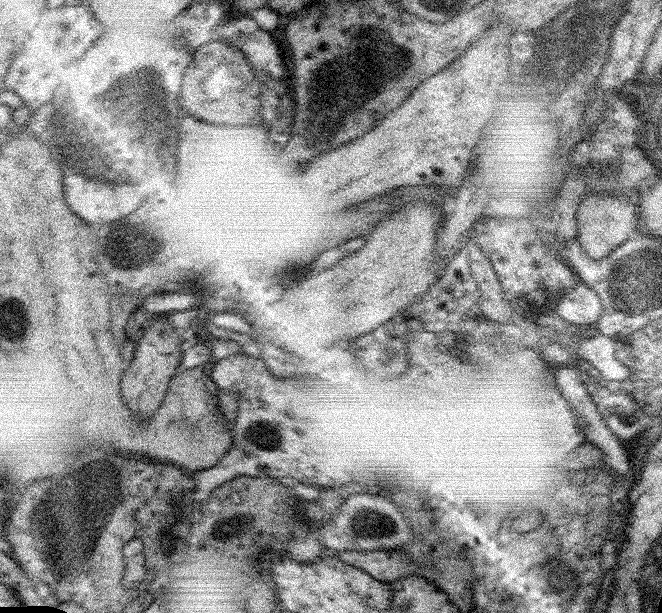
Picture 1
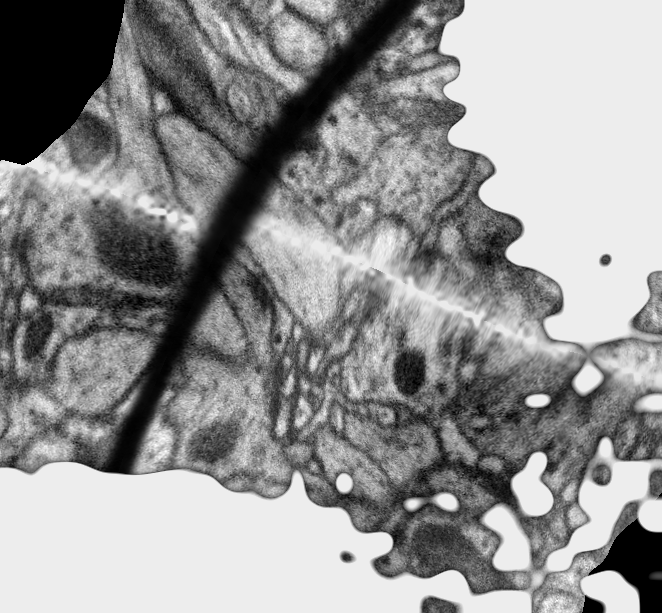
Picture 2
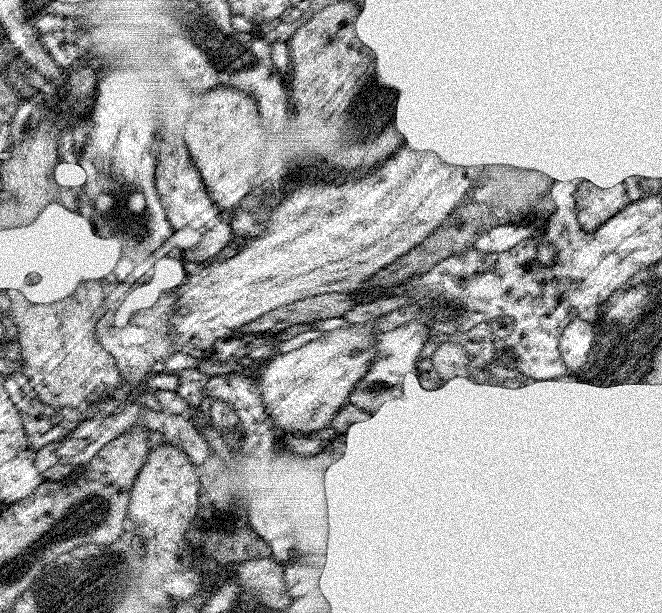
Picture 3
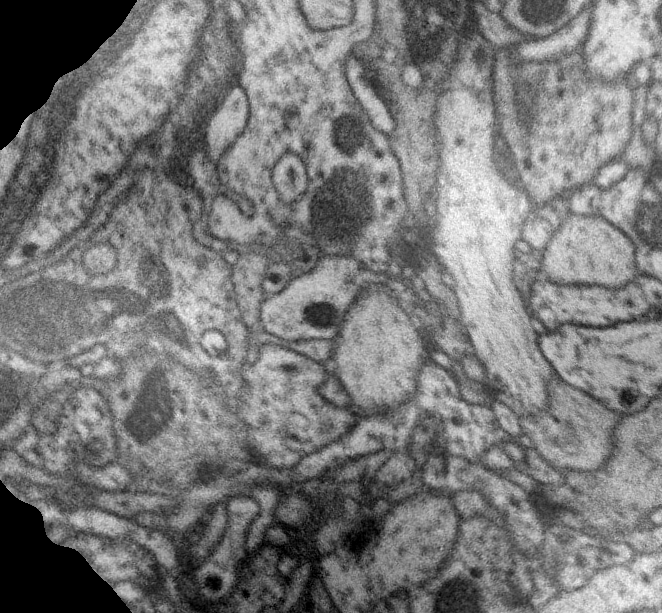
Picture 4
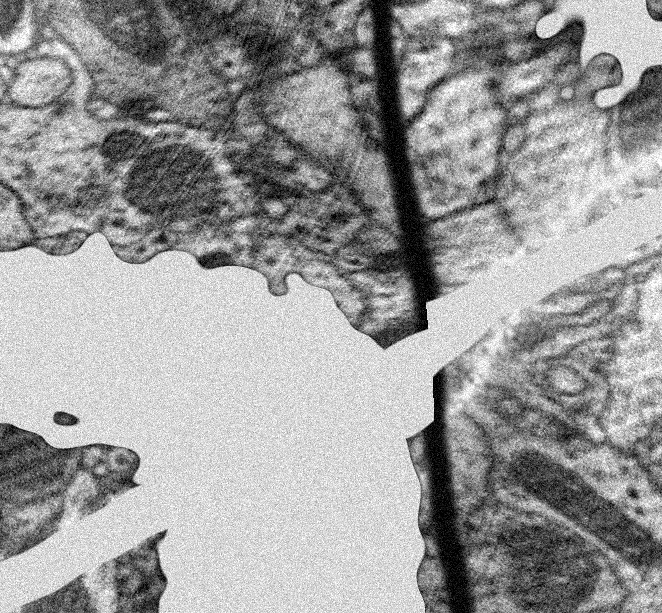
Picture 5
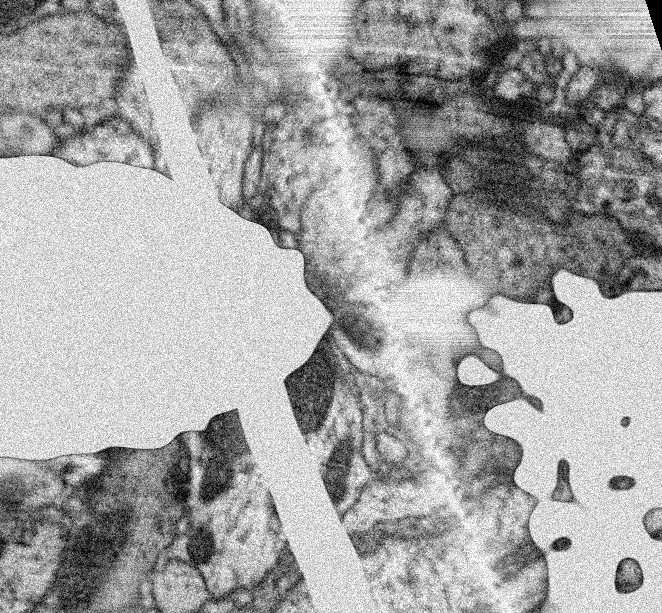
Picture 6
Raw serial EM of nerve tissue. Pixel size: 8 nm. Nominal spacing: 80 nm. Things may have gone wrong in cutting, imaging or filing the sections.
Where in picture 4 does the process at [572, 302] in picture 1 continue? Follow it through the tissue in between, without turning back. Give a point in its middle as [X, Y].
[230, 120]

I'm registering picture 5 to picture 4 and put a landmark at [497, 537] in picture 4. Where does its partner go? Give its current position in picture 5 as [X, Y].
[502, 396]

